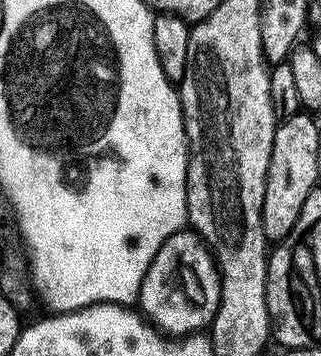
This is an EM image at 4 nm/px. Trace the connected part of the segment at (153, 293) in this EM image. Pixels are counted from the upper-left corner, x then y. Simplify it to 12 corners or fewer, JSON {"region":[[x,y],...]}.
{"region":[[196,231],[171,235],[141,281],[162,334],[212,322],[221,278]]}

